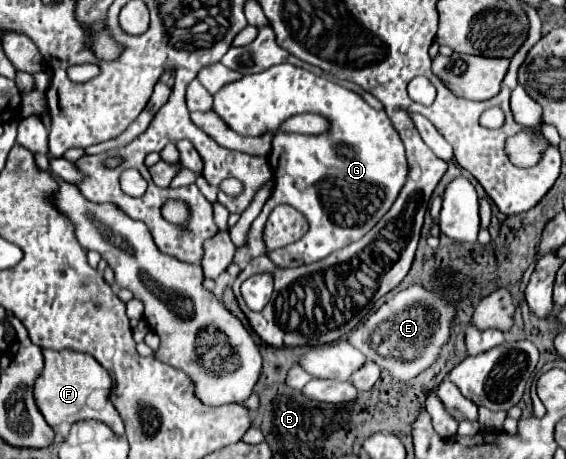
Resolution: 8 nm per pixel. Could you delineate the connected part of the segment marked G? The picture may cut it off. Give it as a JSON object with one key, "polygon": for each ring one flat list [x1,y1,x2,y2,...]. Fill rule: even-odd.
{"polygon":[[279,63,257,75,245,75,243,79,225,85,219,93,215,93,213,111,227,123,229,129,233,129,239,135,259,137,265,133,273,133,271,153,267,157,269,167,273,171,273,191,271,191,271,197,267,199,267,203,263,205,261,215,251,225,247,245,243,249,237,249,237,253,235,253,233,261,241,267,245,267,253,257,267,253,267,247,263,241,263,229,265,229,265,221,267,221,269,213,273,211,273,207,287,203,307,217,311,231,313,231,313,245,311,245,311,249,305,247,307,239,303,237,301,241,293,243,293,253,297,253,297,257,305,259,305,263,311,263,311,261,319,261,319,259,331,255,333,251,357,241,359,237,363,237,389,211,389,207,395,203,401,187,405,185,405,177,407,177,405,149,403,149,403,143,401,143,399,135,395,133,387,113,375,111,373,107,369,107,361,95,357,95,329,79,323,79,305,69,299,69,291,63],[301,113,319,113,319,115,327,117,331,121,329,133,301,135,301,133,279,131,283,121,287,121,293,115,301,115]]}

